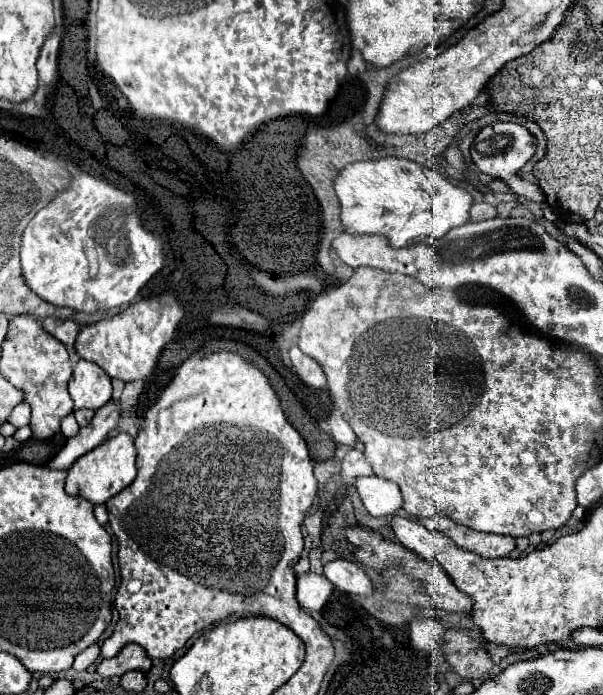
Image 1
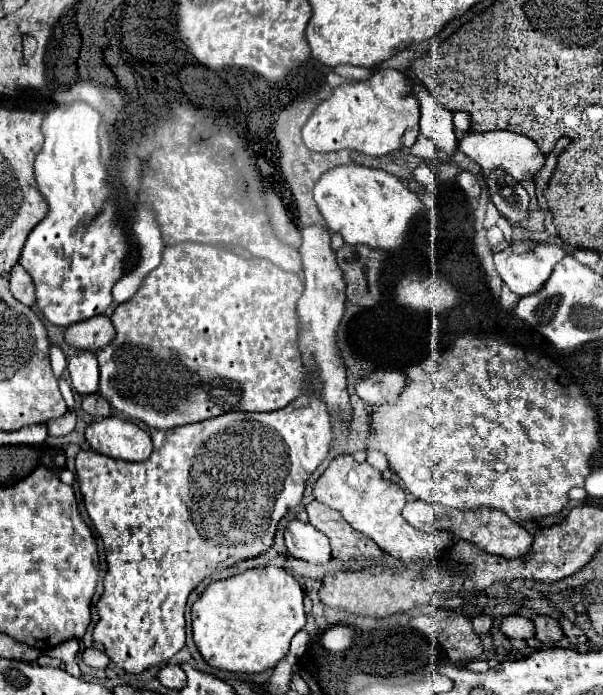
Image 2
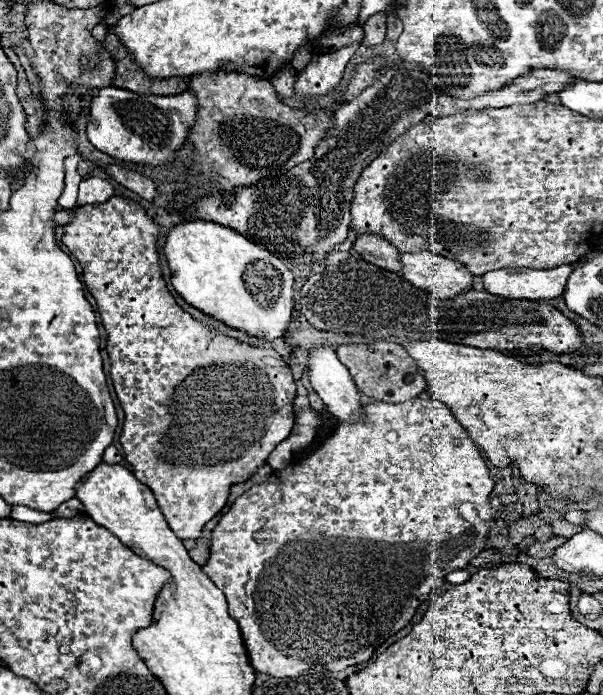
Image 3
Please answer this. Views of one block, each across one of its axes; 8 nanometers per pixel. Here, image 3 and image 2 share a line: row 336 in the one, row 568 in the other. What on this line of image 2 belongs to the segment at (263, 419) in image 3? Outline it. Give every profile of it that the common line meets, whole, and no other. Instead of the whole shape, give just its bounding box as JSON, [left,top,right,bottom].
[76,396,332,674]

